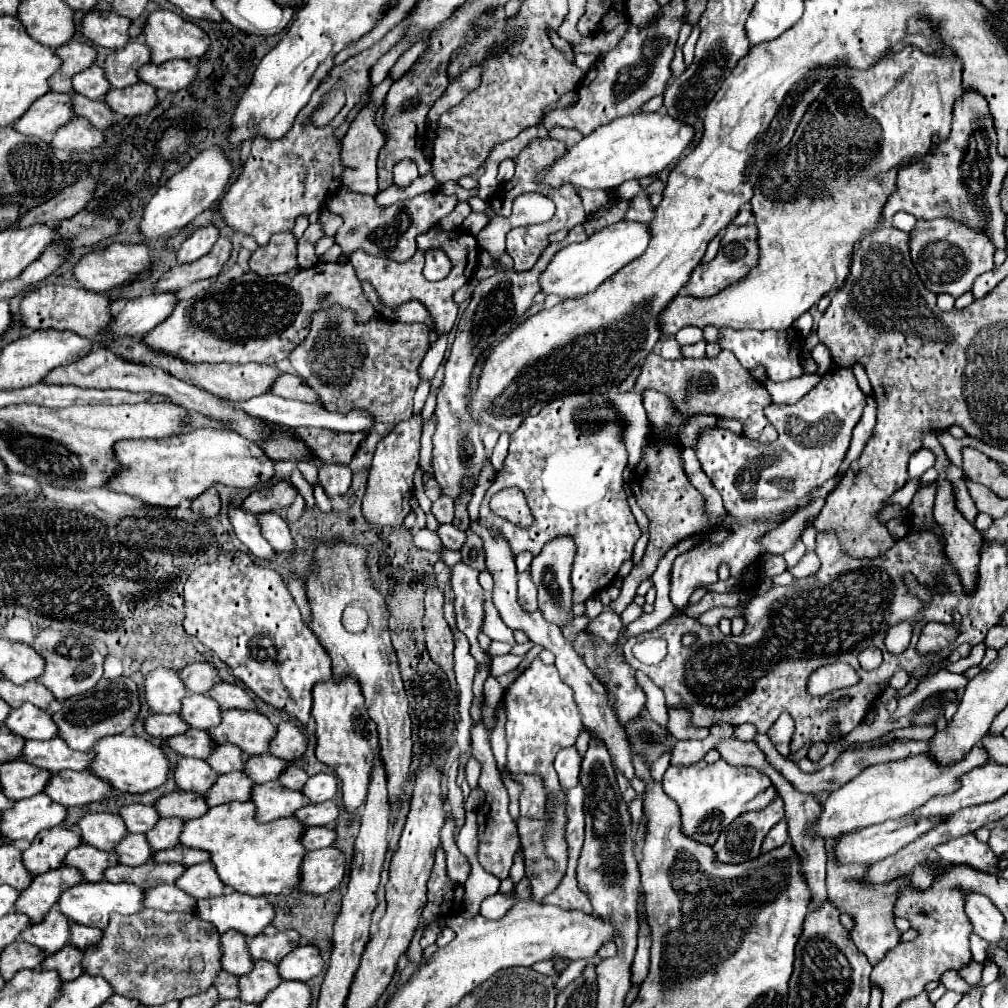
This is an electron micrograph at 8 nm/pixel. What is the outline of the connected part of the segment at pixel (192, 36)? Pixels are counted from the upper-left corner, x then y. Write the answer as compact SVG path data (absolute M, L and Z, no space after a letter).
M163 9L149 13L145 37L155 65L171 59L201 59L211 45L209 35L199 25L189 19L185 21L175 11Z

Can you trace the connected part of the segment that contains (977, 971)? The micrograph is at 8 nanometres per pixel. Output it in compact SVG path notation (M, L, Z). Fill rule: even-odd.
M971 961L965 969L961 969L959 971L959 975L969 983L969 985L977 985L979 981L981 981L981 971L983 971L983 965L979 965L979 963L975 963L975 961Z

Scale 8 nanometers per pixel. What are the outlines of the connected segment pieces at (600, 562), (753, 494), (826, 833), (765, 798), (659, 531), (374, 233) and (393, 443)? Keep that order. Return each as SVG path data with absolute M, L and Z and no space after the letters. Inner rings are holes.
M575 393L559 397L559 401L551 401L547 409L541 409L539 415L527 417L527 421L509 435L505 467L481 503L481 521L495 531L499 529L511 543L515 555L521 551L537 555L547 541L559 535L575 537L577 555L571 571L573 603L585 603L607 587L623 561L632 558L635 543L641 536L623 491L627 449L621 435L623 419L603 395ZM513 485L527 497L533 515L531 527L517 527L487 507L495 493Z
M831 369L799 403L771 403L765 407L765 417L779 431L779 439L775 443L755 443L721 427L699 431L695 455L705 475L723 495L727 513L731 513L737 521L731 535L721 545L701 543L675 559L671 572L670 599L677 609L687 605L691 593L699 585L717 581L717 565L721 563L729 565L731 576L739 579L744 587L757 584L757 561L765 553L765 549L759 545L759 537L775 529L781 515L789 507L809 503L809 493L813 487L833 479L839 473L839 465L843 463L849 449L851 431L861 419L863 407L865 395L857 387L853 371Z
M975 745L963 761L959 761L951 767L937 765L927 755L913 755L903 761L873 765L873 767L865 769L859 777L851 779L847 785L843 785L841 789L833 791L827 797L827 801L823 803L823 811L821 811L815 827L809 829L809 833L829 839L829 837L839 837L839 835L845 835L845 833L851 833L851 831L857 831L857 829L863 829L869 825L883 823L887 819L901 819L901 817L909 815L913 809L917 809L919 805L923 805L925 801L929 801L931 797L953 793L959 787L957 779L963 773L967 773L979 765L985 765L987 761L989 761L987 751L979 745Z
M719 759L711 765L699 761L691 767L669 767L665 771L661 787L679 805L683 833L687 833L687 837L703 845L713 845L717 841L719 831L723 831L735 817L739 817L745 811L759 811L777 797L777 789L773 787L773 783L763 781L765 775L757 769L733 767L727 761Z
M649 435L649 445L645 449L643 461L631 471L631 479L629 485L635 493L635 499L639 503L639 507L645 511L645 515L649 517L651 525L649 525L649 543L647 543L647 551L643 557L641 565L635 565L631 569L631 573L623 579L623 587L621 587L621 595L609 605L609 609L613 613L623 613L623 609L633 601L635 591L639 587L639 583L647 577L653 575L659 559L679 541L705 533L711 529L709 517L705 513L705 497L689 483L687 475L683 473L681 467L681 459L679 459L679 447L675 445L675 437L661 437L661 435Z
M341 187L335 195L331 195L325 201L325 207L333 213L343 215L343 225L337 231L337 245L341 245L343 253L349 255L357 249L365 249L371 255L385 255L393 261L407 261L413 257L417 249L417 243L415 243L417 235L427 233L427 229L431 229L431 225L437 225L439 219L449 215L457 203L459 199L455 195L443 195L441 191L429 191L413 199L401 201L399 205L381 209L371 195L355 193L355 191Z
M413 415L409 421L397 423L395 429L377 443L373 455L369 485L363 497L363 515L373 525L395 525L403 523L411 511L408 503L413 495L413 475L419 467L419 439L421 439L423 417Z

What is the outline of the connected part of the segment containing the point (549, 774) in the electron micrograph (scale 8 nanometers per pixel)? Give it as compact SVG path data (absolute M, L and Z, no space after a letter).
M539 657L517 677L513 685L505 691L505 713L507 713L507 769L513 773L533 773L541 775L545 781L547 795L557 791L559 779L553 769L555 755L575 745L581 731L585 731L579 709L573 699L573 689L567 687L555 665L541 663Z

